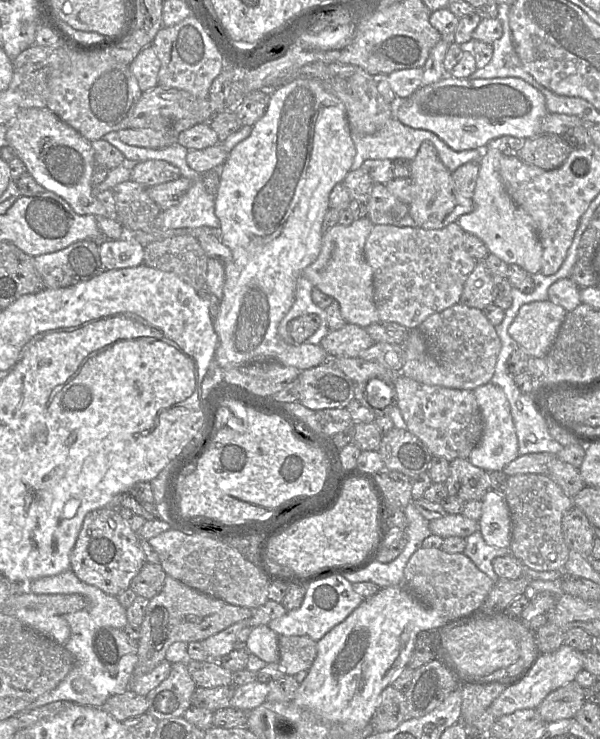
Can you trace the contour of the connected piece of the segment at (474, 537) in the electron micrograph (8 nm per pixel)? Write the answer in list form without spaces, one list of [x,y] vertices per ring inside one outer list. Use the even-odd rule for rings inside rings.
[[[478,530],[466,538],[466,548],[463,553],[473,561],[478,569],[496,583],[500,578],[493,569],[493,560],[496,557],[510,554],[511,550],[510,548],[498,548],[488,545],[480,530]]]

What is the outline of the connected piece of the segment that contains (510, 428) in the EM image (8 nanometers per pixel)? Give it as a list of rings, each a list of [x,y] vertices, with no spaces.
[[[491,382],[475,388],[473,392],[481,412],[483,431],[479,442],[470,452],[468,460],[486,472],[502,471],[507,464],[519,456],[518,439],[510,412],[510,404],[502,388]]]

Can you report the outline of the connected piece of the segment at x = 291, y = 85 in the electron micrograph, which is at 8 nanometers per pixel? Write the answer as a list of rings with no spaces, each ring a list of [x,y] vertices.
[[[296,78],[269,91],[271,92],[270,101],[265,113],[252,126],[251,134],[229,152],[227,160],[219,169],[220,180],[214,194],[215,215],[220,220],[219,237],[231,250],[232,260],[224,264],[225,281],[223,295],[220,299],[218,314],[213,318],[213,326],[218,337],[215,359],[221,368],[254,362],[279,362],[302,371],[327,362],[330,358],[328,353],[320,344],[286,343],[278,333],[278,326],[294,303],[298,278],[303,270],[316,260],[320,253],[324,234],[322,223],[329,209],[329,195],[334,186],[341,183],[349,173],[356,155],[356,148],[351,138],[351,131],[343,103],[336,96],[326,91],[320,81],[313,78]]]

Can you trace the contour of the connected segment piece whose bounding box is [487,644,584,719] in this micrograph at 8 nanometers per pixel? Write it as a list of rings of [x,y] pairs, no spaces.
[[[563,644],[554,652],[540,654],[527,675],[518,683],[506,686],[506,689],[490,704],[487,710],[498,719],[516,710],[537,709],[549,693],[574,681],[576,675],[583,669],[583,653]]]

